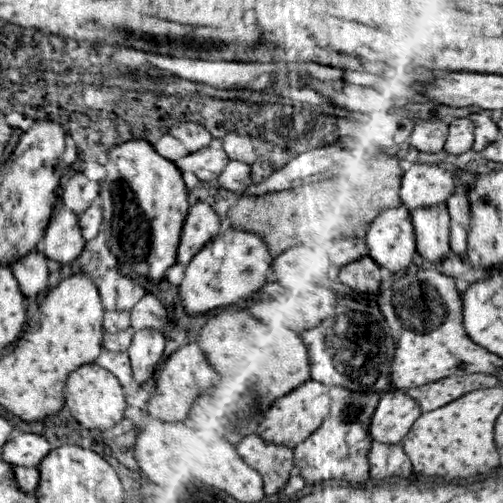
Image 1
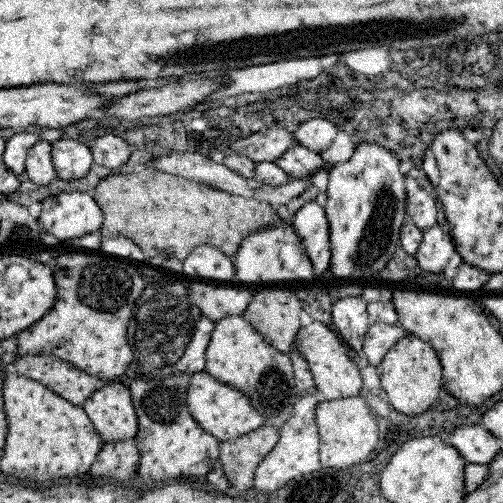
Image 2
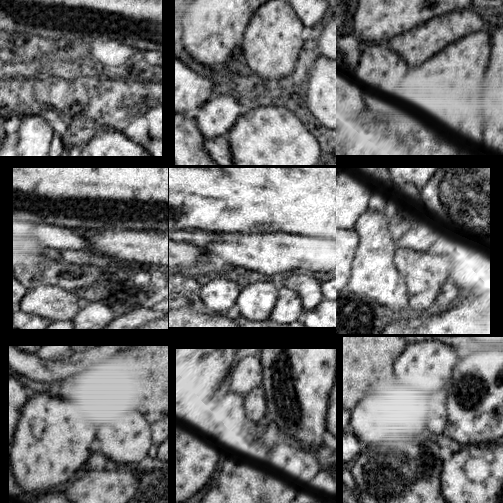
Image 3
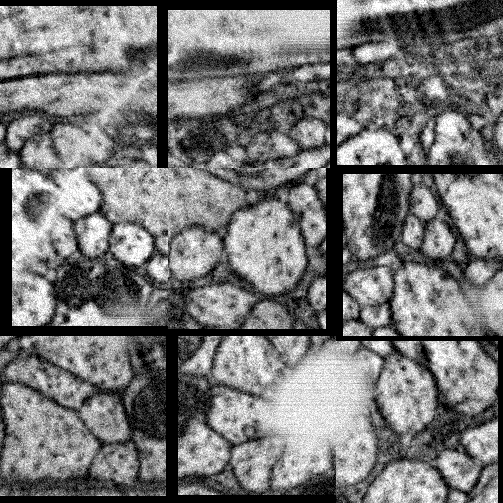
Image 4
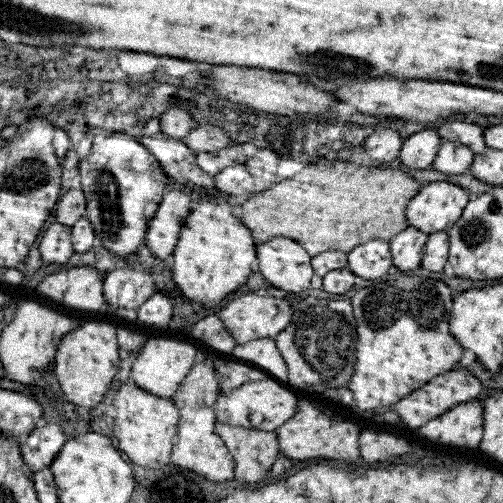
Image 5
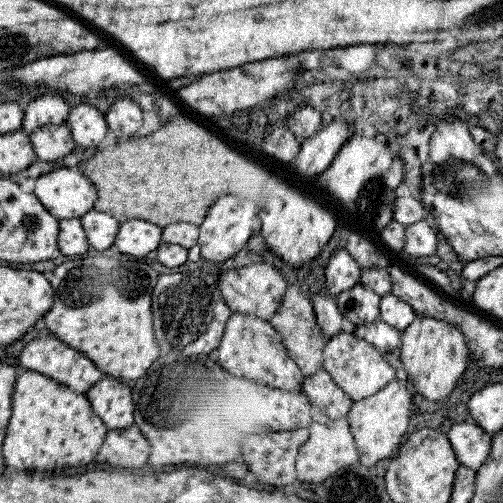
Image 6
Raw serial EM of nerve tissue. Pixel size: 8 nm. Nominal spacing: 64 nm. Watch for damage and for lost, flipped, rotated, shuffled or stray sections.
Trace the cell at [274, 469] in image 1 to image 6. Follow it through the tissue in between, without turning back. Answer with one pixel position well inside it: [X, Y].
[271, 457]

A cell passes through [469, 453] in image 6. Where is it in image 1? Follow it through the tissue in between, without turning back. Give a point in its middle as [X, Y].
[25, 449]

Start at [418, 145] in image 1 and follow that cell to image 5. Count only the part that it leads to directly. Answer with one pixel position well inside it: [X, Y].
[418, 152]

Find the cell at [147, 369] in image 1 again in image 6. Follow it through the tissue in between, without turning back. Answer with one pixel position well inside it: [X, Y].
[361, 307]

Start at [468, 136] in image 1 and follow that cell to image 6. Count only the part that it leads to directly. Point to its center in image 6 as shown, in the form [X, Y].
[50, 143]

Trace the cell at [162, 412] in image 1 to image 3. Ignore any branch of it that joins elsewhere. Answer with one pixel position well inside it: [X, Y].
[347, 198]

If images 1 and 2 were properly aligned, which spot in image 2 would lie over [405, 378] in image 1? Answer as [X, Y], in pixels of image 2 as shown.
[106, 368]

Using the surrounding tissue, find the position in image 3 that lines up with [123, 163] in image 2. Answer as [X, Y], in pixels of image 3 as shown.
[210, 309]

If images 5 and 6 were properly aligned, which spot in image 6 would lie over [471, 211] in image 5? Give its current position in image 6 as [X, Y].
[30, 201]

